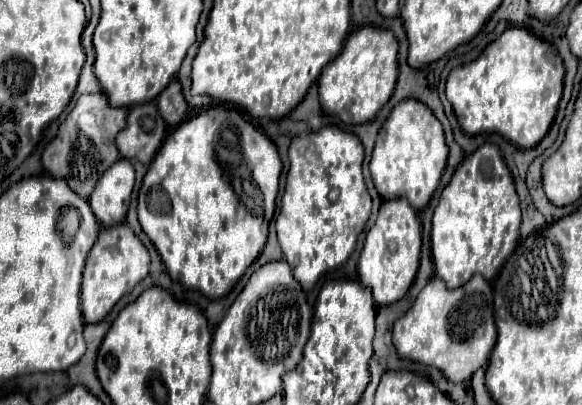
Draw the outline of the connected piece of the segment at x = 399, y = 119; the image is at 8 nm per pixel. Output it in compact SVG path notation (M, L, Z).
M404 99L392 109L390 117L376 137L370 173L382 199L406 197L416 211L422 211L438 187L438 181L446 167L446 157L448 147L444 143L440 121L424 103L416 99Z

